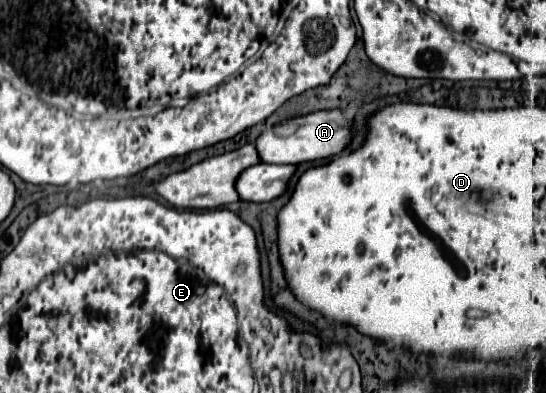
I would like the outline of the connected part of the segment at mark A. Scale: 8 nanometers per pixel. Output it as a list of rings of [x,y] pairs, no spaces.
[[[325,110],[325,112],[307,114],[307,116],[297,116],[297,120],[283,120],[275,128],[265,130],[257,138],[255,148],[257,148],[261,162],[301,164],[301,162],[321,160],[331,154],[339,154],[343,146],[349,142],[349,136],[351,136],[351,122],[339,110]]]

